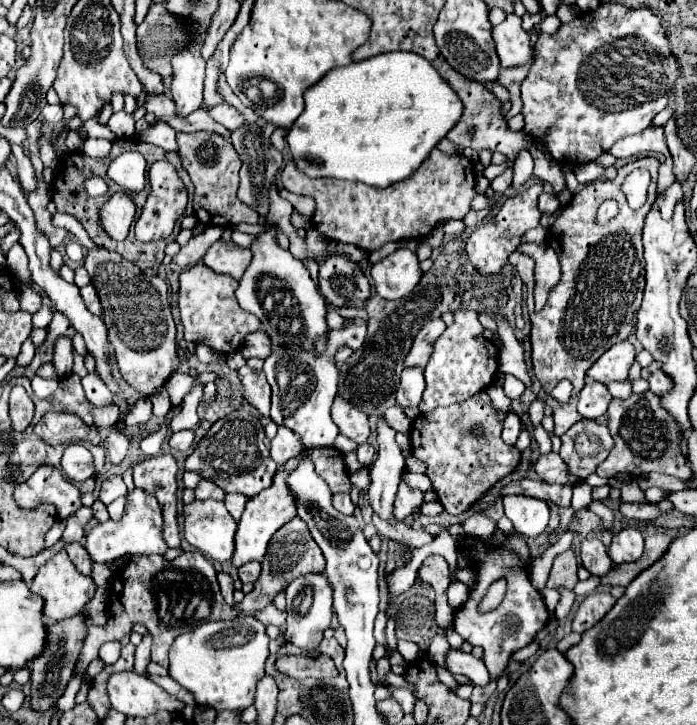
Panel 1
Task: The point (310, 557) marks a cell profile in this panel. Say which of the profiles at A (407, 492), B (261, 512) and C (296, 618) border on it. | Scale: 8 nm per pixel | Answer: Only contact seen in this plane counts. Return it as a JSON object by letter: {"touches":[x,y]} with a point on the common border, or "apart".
{"A":"apart","B":{"touches":[273,534]},"C":{"touches":[301,575]}}

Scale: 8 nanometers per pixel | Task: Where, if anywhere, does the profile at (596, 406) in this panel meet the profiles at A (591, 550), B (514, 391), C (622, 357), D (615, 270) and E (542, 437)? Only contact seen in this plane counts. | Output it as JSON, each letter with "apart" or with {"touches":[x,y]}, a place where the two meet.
{"A":"apart","B":"apart","C":{"touches":[597,381]},"D":{"touches":[578,399]},"E":"apart"}

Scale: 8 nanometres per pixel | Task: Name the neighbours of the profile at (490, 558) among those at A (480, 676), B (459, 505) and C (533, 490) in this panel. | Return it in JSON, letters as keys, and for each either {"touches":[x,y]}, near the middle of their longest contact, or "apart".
{"A":{"touches":[487,669]},"B":"apart","C":"apart"}

